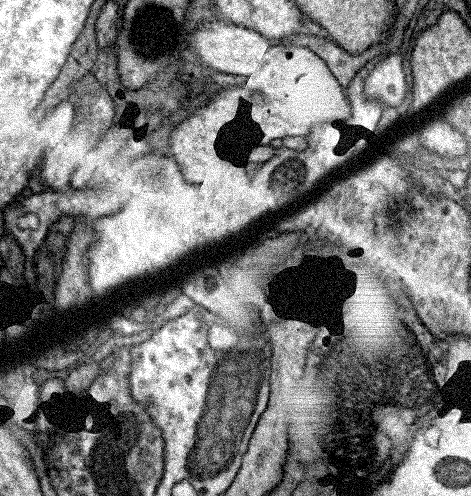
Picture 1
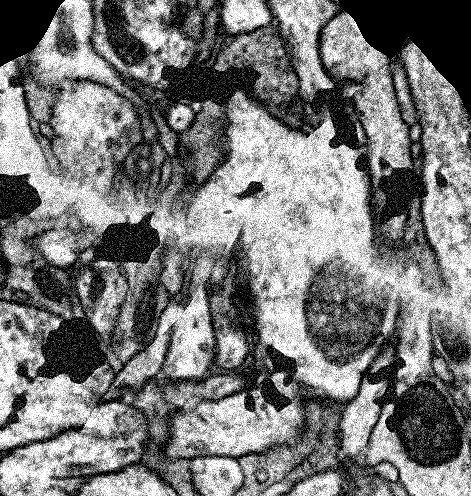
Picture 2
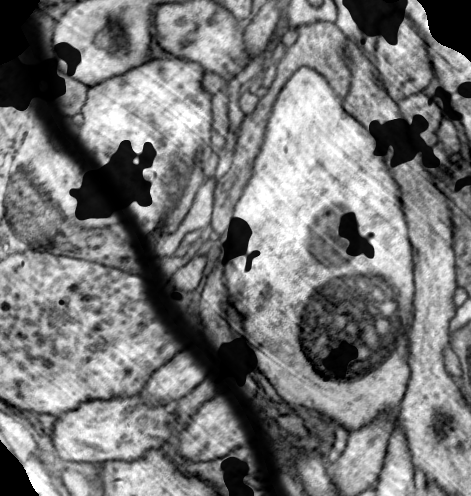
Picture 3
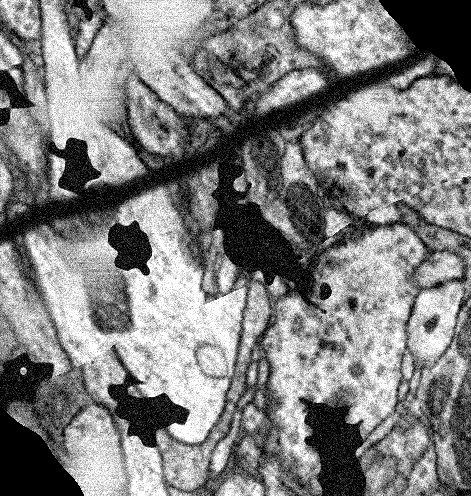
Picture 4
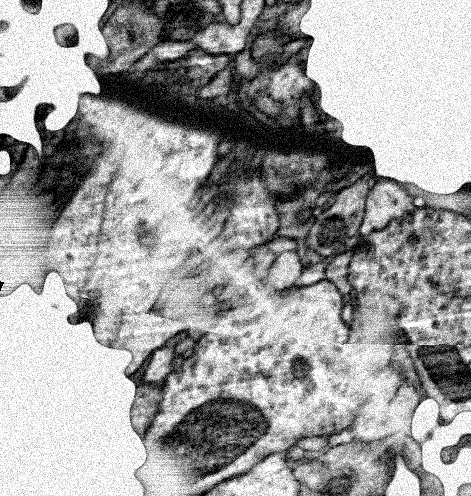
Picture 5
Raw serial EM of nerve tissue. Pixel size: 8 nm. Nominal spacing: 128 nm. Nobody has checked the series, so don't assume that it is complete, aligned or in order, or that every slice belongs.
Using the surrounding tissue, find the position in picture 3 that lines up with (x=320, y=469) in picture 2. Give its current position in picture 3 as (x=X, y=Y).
(x=328, y=483)

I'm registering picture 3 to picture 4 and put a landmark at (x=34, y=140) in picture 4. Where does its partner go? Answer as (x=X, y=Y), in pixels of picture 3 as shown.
(x=428, y=414)

